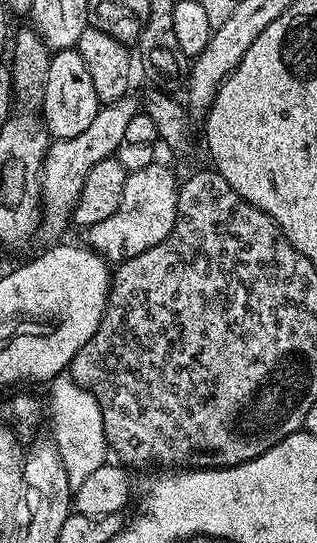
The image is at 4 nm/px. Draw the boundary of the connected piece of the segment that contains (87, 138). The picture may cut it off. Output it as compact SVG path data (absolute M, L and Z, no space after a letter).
M128 94L118 100L116 104L102 105L93 118L93 123L81 134L74 138L52 139L47 146L45 162L43 163L43 191L41 193L41 228L49 235L55 236L63 232L73 220L75 203L89 176L89 170L97 166L97 162L110 160L124 144L125 129L129 121L141 110L141 100L135 94Z

